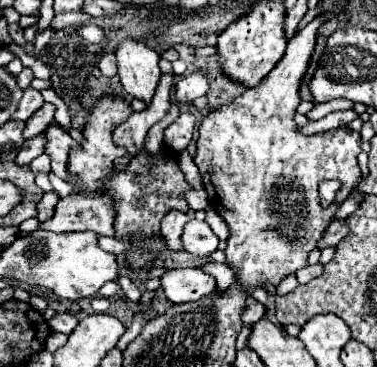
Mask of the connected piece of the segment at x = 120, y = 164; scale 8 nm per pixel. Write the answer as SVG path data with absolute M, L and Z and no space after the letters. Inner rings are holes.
M164 73L156 91L156 97L152 99L150 107L140 111L140 113L132 113L122 125L118 125L114 129L114 143L122 149L126 149L126 155L120 159L114 159L114 171L124 171L126 165L130 163L130 159L134 155L138 155L142 151L144 139L148 129L158 123L160 119L166 117L168 109L170 109L170 89L174 85L176 75L174 73Z

